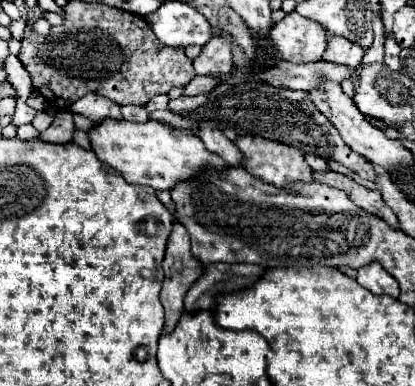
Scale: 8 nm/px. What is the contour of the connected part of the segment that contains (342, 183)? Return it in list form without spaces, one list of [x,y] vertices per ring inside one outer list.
[[[314,171],[314,181],[326,183],[326,185],[330,185],[330,187],[338,187],[338,189],[344,191],[358,207],[364,207],[368,213],[378,215],[378,217],[384,219],[388,225],[398,227],[396,215],[394,215],[392,209],[384,203],[384,199],[382,199],[380,193],[370,191],[370,189],[358,185],[356,181],[352,181],[350,177],[340,175],[340,173],[334,173],[334,171]]]

